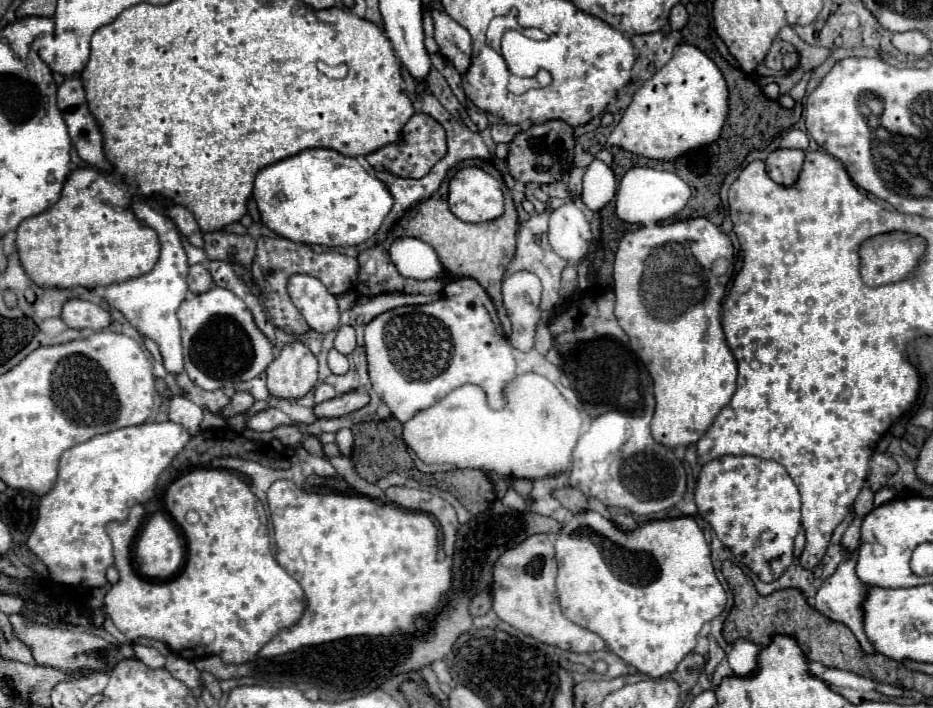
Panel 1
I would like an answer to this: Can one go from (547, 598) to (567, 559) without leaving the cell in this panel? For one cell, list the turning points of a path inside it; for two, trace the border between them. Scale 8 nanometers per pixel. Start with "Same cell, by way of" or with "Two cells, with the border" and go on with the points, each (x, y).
Two cells, with the border (554, 538), (555, 557), (558, 565), (555, 585), (560, 606), (564, 614), (574, 624), (578, 624), (578, 626), (591, 631)

